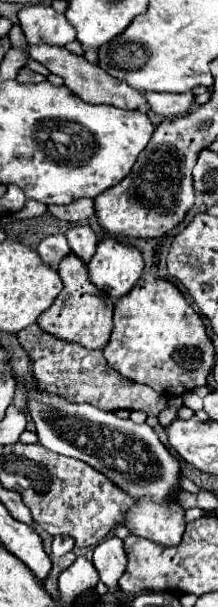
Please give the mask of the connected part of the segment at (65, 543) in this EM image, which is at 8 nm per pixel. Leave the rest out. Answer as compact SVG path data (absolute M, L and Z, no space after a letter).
M55 535L55 537L53 537L52 541L53 555L61 557L61 555L69 553L69 551L71 551L73 547L75 547L75 541L73 541L73 537L65 537L65 535Z

